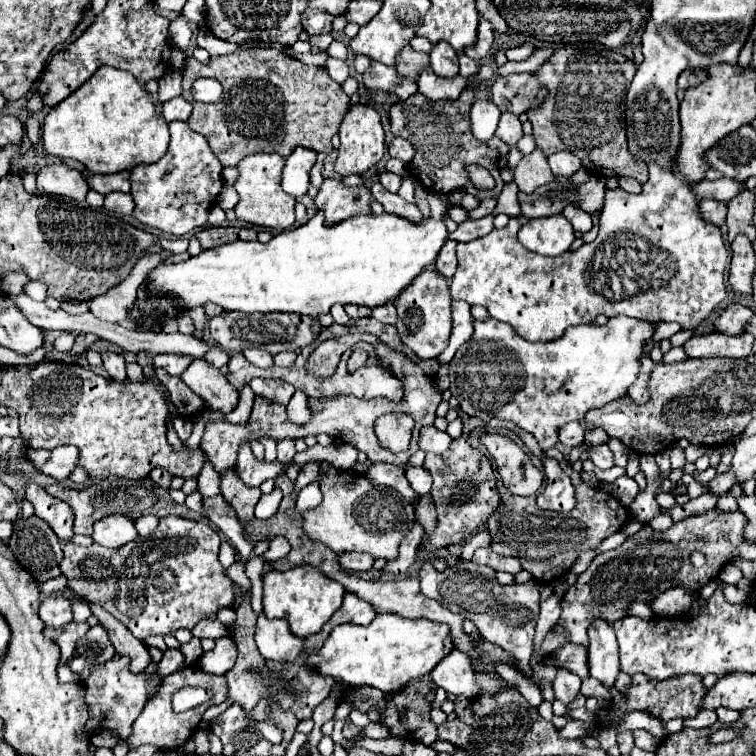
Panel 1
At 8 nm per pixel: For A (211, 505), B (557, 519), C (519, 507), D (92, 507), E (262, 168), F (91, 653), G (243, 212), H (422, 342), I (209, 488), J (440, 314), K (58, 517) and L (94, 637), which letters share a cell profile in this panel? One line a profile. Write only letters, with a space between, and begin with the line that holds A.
A
B C
D
E G
F L
H J
I
K

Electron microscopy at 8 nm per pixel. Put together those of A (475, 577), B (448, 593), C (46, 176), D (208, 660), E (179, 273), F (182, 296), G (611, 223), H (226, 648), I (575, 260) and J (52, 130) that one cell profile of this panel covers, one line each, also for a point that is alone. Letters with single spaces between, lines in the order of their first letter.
A B
C
D H
E F
G I
J

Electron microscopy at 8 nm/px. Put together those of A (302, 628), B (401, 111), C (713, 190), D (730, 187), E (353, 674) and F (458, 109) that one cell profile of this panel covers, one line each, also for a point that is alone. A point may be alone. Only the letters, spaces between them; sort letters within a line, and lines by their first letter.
A
B F
C D
E

